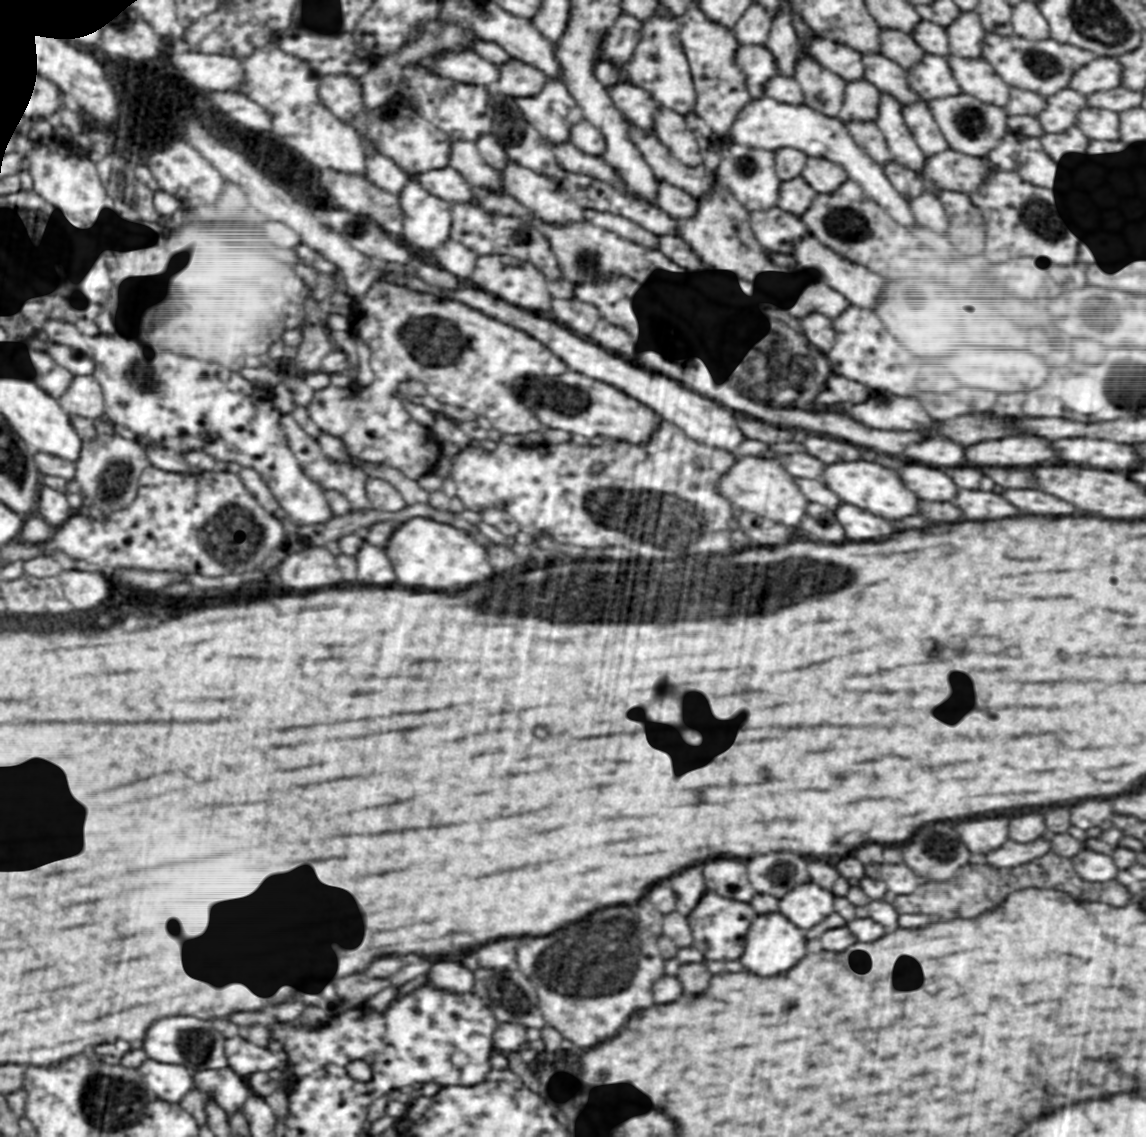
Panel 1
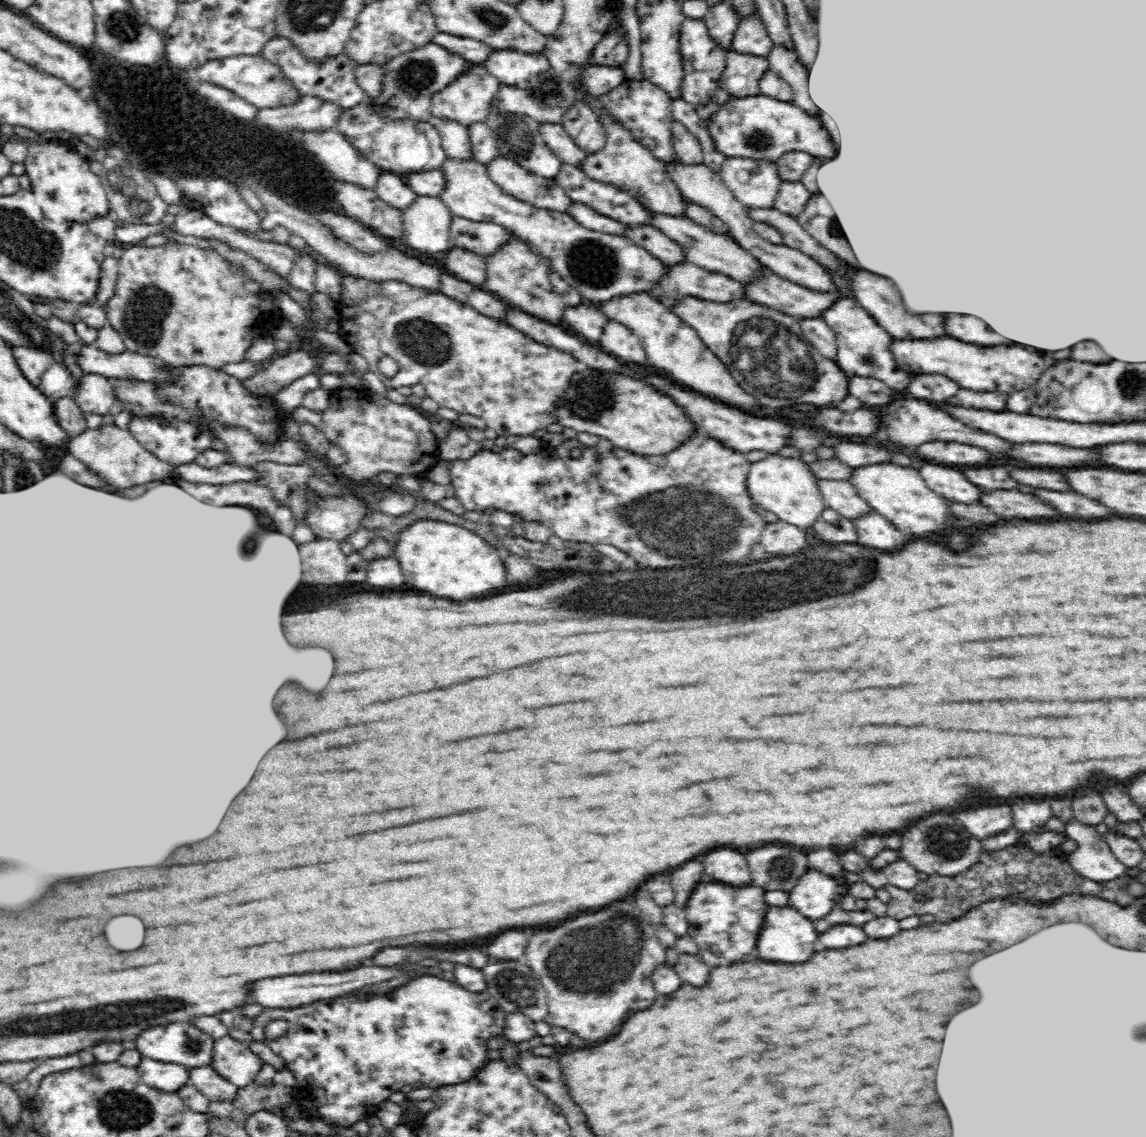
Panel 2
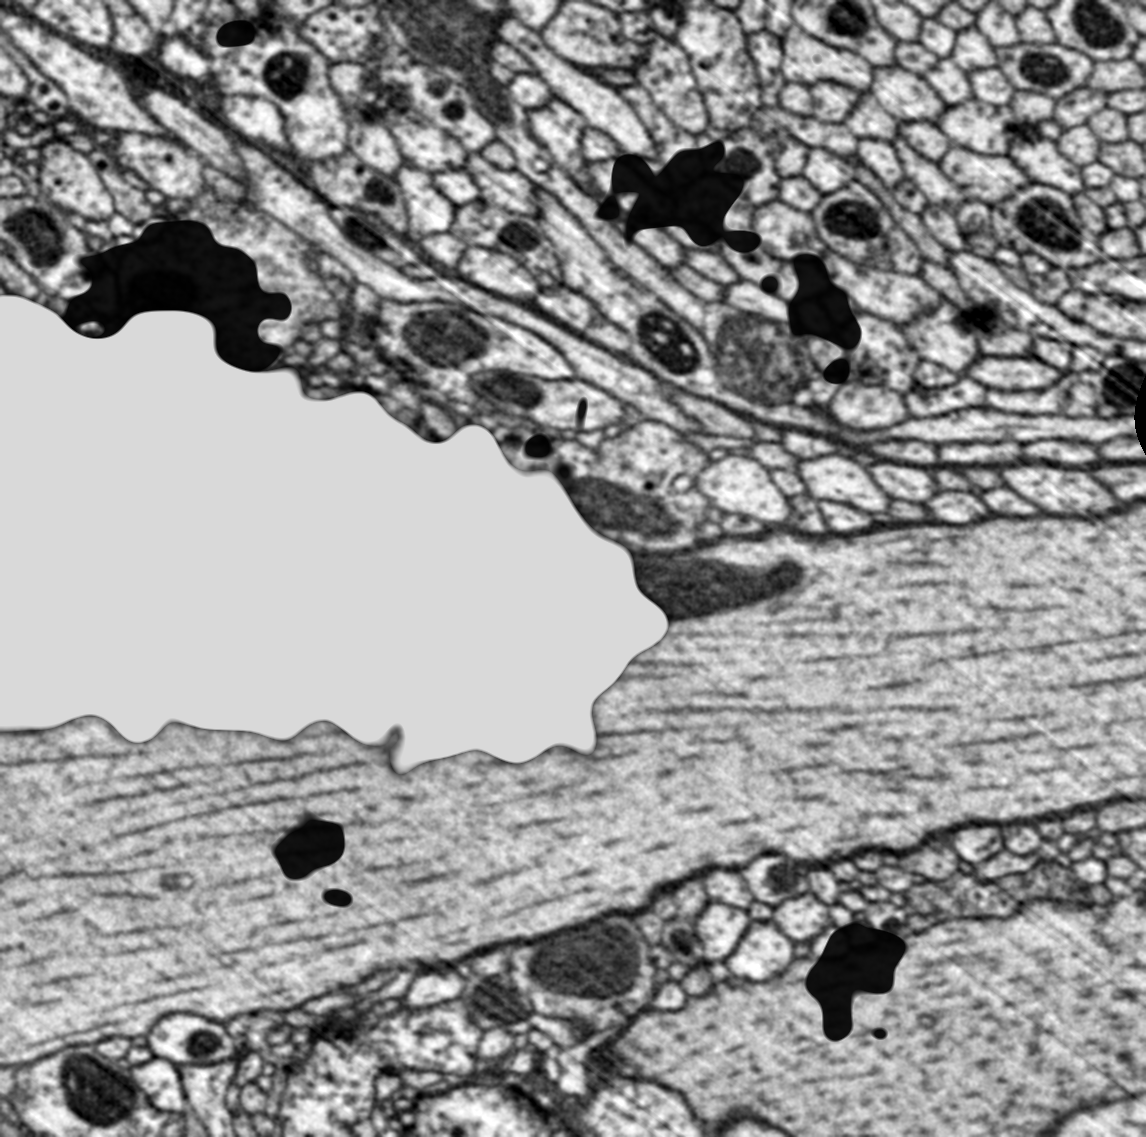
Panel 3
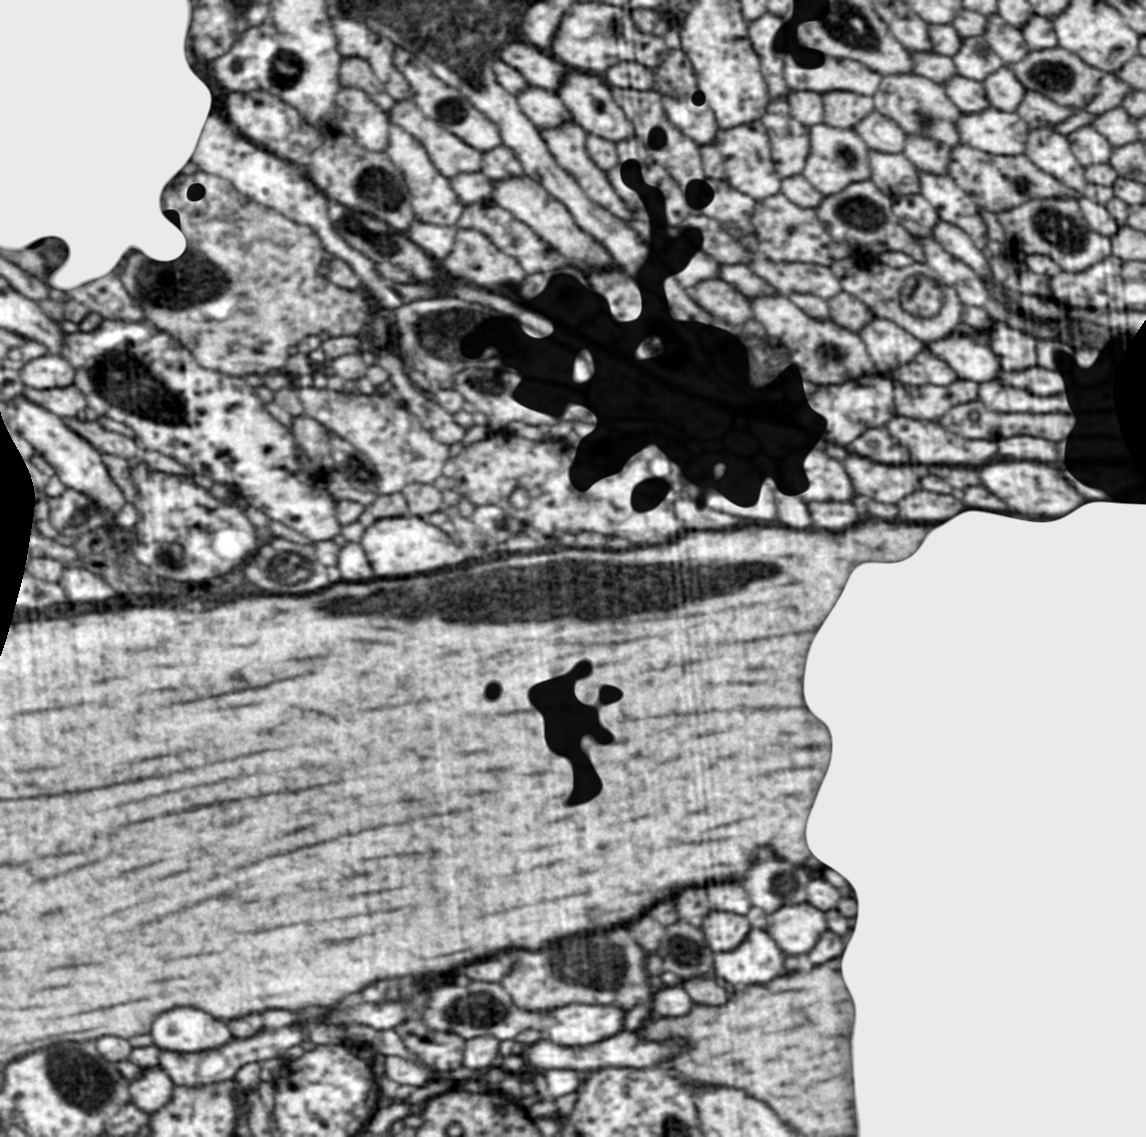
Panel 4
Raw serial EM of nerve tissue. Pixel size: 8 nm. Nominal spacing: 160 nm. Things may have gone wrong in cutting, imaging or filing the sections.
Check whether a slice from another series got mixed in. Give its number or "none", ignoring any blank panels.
none

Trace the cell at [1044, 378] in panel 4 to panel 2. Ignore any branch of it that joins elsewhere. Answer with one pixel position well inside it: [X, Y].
[994, 369]

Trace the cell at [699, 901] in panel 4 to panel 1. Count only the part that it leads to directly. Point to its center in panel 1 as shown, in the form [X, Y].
[689, 887]

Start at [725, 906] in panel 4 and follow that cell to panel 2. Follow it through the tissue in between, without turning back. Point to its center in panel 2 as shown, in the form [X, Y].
[729, 868]

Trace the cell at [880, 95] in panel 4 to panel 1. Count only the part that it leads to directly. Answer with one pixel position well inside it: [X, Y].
[890, 79]

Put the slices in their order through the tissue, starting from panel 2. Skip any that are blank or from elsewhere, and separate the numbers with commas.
2, 1, 3, 4

